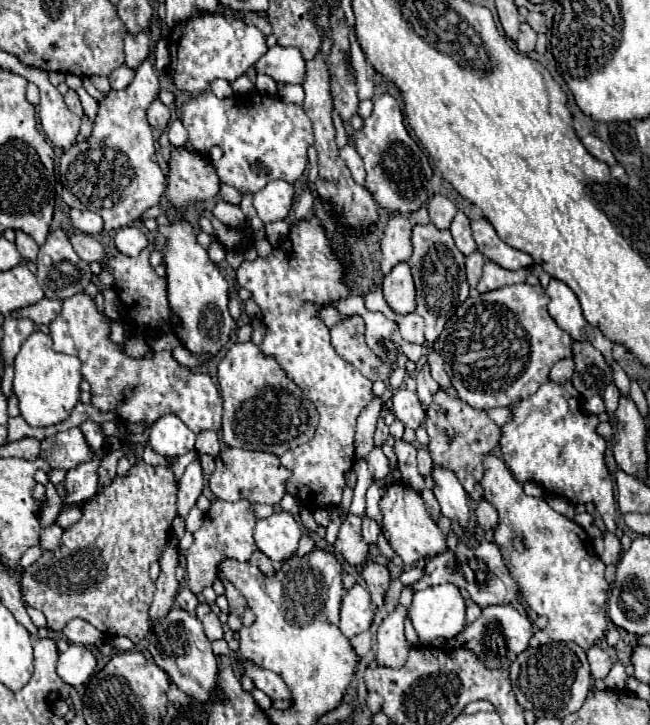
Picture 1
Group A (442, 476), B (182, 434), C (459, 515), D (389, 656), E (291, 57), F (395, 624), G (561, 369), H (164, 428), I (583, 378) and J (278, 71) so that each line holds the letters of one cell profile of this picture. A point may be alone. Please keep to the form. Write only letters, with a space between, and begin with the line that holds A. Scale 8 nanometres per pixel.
A C
B H
D F
E J
G
I

